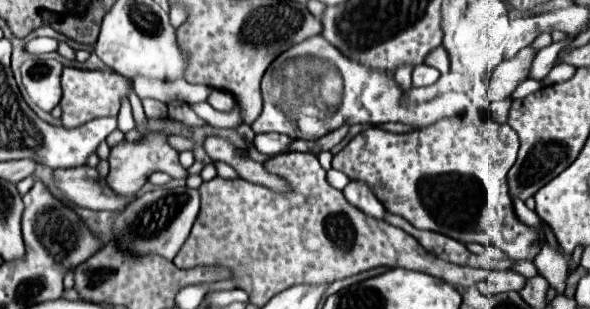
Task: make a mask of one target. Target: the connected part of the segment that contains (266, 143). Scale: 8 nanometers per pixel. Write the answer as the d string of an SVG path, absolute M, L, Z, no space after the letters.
M256 134L254 146L262 154L280 154L292 140L284 134Z

